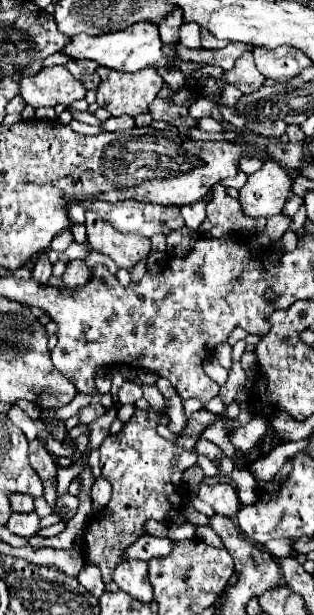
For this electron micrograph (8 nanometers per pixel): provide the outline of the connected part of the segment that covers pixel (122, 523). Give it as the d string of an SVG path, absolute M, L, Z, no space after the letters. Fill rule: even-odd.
M136 409L134 417L130 419L130 423L124 425L124 429L116 435L108 435L100 447L100 467L102 467L102 475L106 481L110 481L112 485L112 499L108 501L108 505L96 513L96 517L88 523L86 531L84 531L84 559L88 563L94 563L100 567L102 571L102 581L110 583L112 581L112 573L116 569L116 565L122 561L122 553L126 547L130 547L140 535L144 535L142 525L146 519L158 519L158 521L166 521L168 513L172 509L178 509L182 503L182 497L178 493L178 487L182 483L182 473L197 463L198 455L196 451L186 451L180 449L178 445L174 445L172 441L166 441L164 437L158 435L156 427L158 427L160 415L156 411L142 411Z

